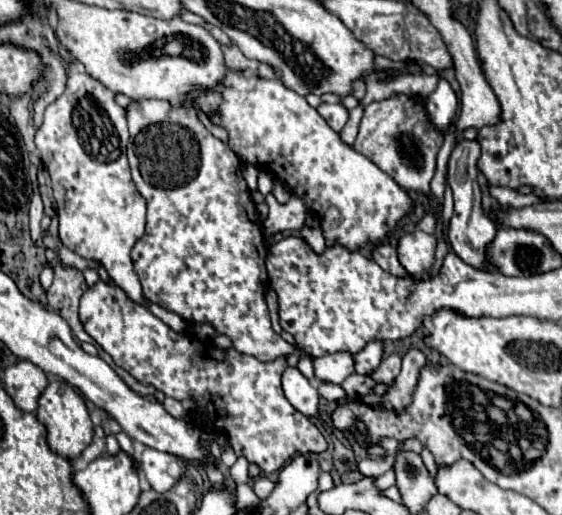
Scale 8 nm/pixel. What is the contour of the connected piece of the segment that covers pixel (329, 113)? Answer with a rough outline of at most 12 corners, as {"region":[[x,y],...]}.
{"region":[[322,102],[316,110],[334,132],[348,120],[342,104]]}

